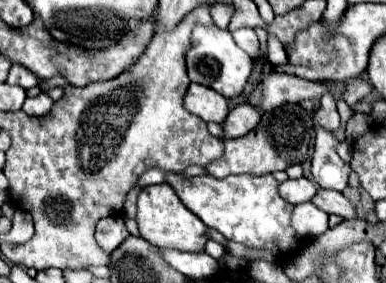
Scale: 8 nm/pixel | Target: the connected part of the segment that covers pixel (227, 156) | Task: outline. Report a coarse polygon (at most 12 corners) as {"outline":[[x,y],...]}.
{"outline":[[301,105],[263,113],[205,169],[267,175],[303,163],[311,119]]}

